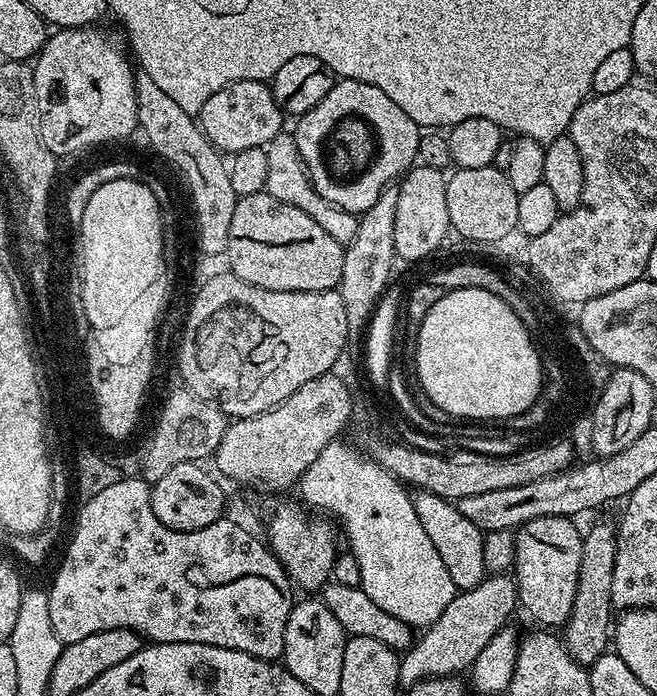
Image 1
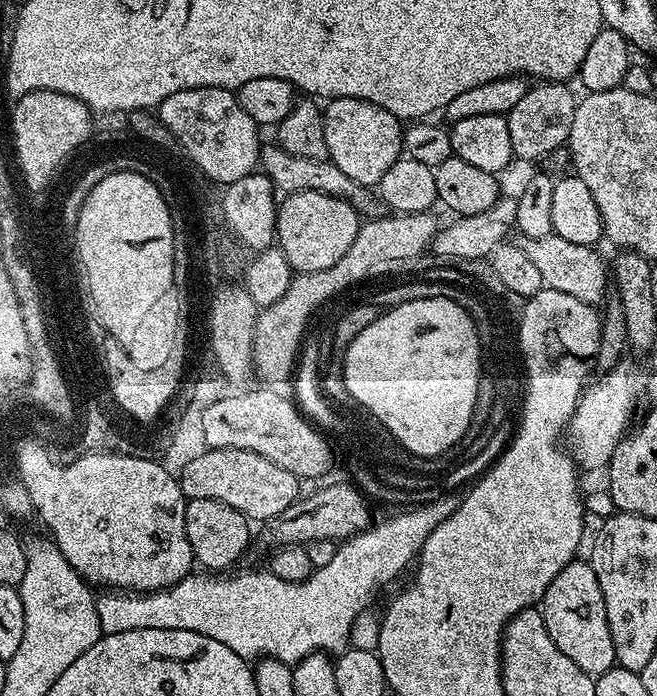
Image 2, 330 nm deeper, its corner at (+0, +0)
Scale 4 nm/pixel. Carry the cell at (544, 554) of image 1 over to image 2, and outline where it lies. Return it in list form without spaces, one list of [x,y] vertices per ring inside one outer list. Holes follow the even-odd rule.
[[[577,558],[565,566],[550,582],[542,601],[546,630],[554,638],[554,646],[590,677],[606,674],[606,670],[617,667],[614,654],[614,638],[610,638],[610,622],[606,622],[606,602],[602,586],[594,574],[591,563]]]

